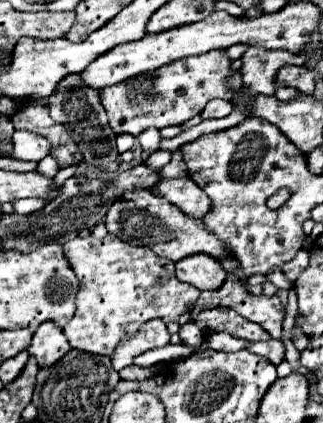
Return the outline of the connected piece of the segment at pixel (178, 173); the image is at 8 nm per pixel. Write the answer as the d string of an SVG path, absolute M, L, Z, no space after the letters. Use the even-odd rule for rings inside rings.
M178 148L172 152L171 161L162 168L160 175L165 178L179 178L187 174L187 167L183 160L181 148Z

